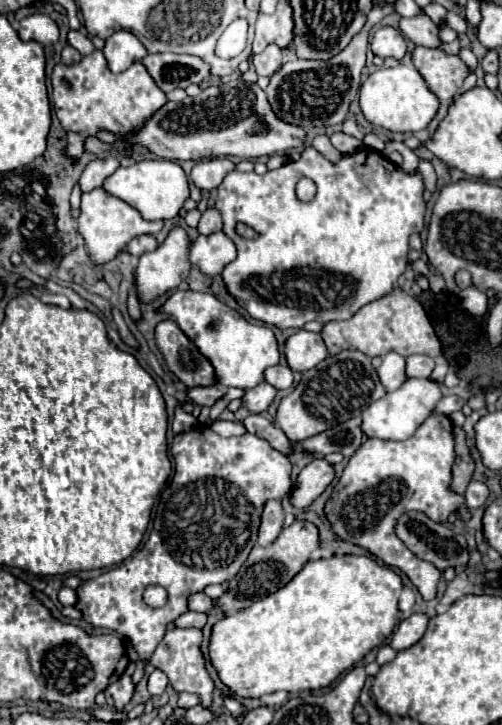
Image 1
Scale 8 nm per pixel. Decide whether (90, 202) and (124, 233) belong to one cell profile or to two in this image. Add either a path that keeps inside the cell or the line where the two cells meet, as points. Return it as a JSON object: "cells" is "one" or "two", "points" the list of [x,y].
{"cells":"one","points":[[109,223]]}

